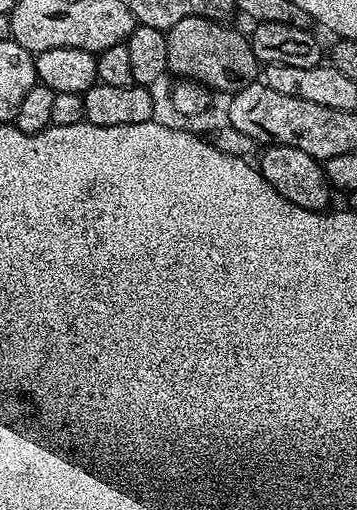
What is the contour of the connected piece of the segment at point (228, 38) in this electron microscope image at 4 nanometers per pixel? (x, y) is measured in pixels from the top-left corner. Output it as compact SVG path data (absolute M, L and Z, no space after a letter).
M186 16L166 31L166 60L171 73L180 80L200 82L209 91L221 90L224 96L236 94L257 81L258 63L247 33L235 30L228 22L215 22L209 18Z

